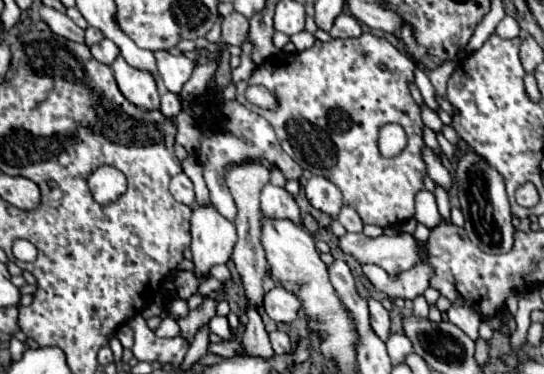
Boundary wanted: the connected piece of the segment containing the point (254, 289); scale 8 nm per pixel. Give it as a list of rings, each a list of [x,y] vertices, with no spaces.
[[[249,160],[243,164],[235,164],[227,170],[227,188],[231,190],[231,196],[237,204],[237,218],[235,218],[235,228],[237,228],[237,244],[233,250],[233,262],[243,278],[245,284],[245,296],[247,302],[255,308],[259,308],[263,304],[263,276],[267,272],[267,260],[265,260],[265,252],[259,240],[259,222],[261,222],[261,208],[259,208],[259,194],[263,190],[263,186],[269,182],[269,168],[263,166],[261,162]]]

